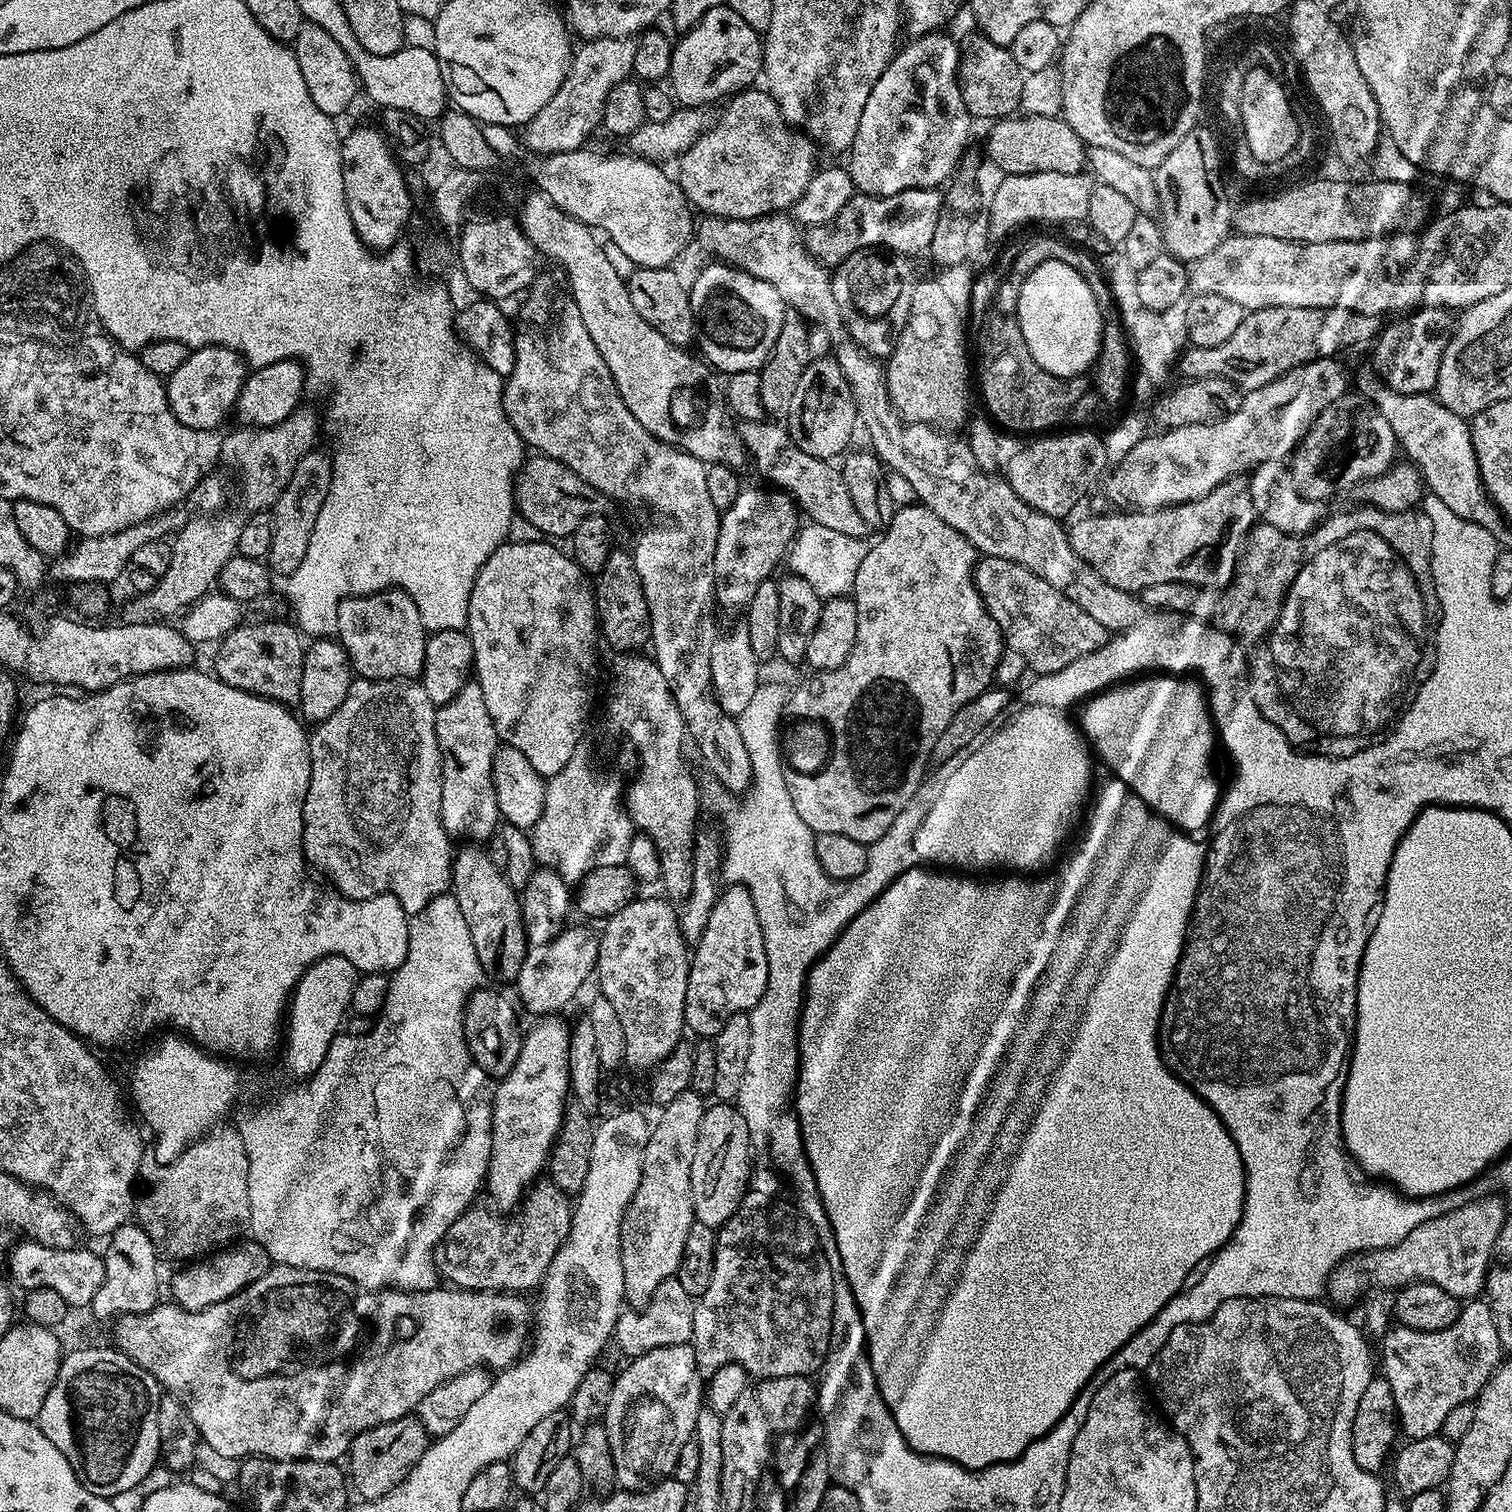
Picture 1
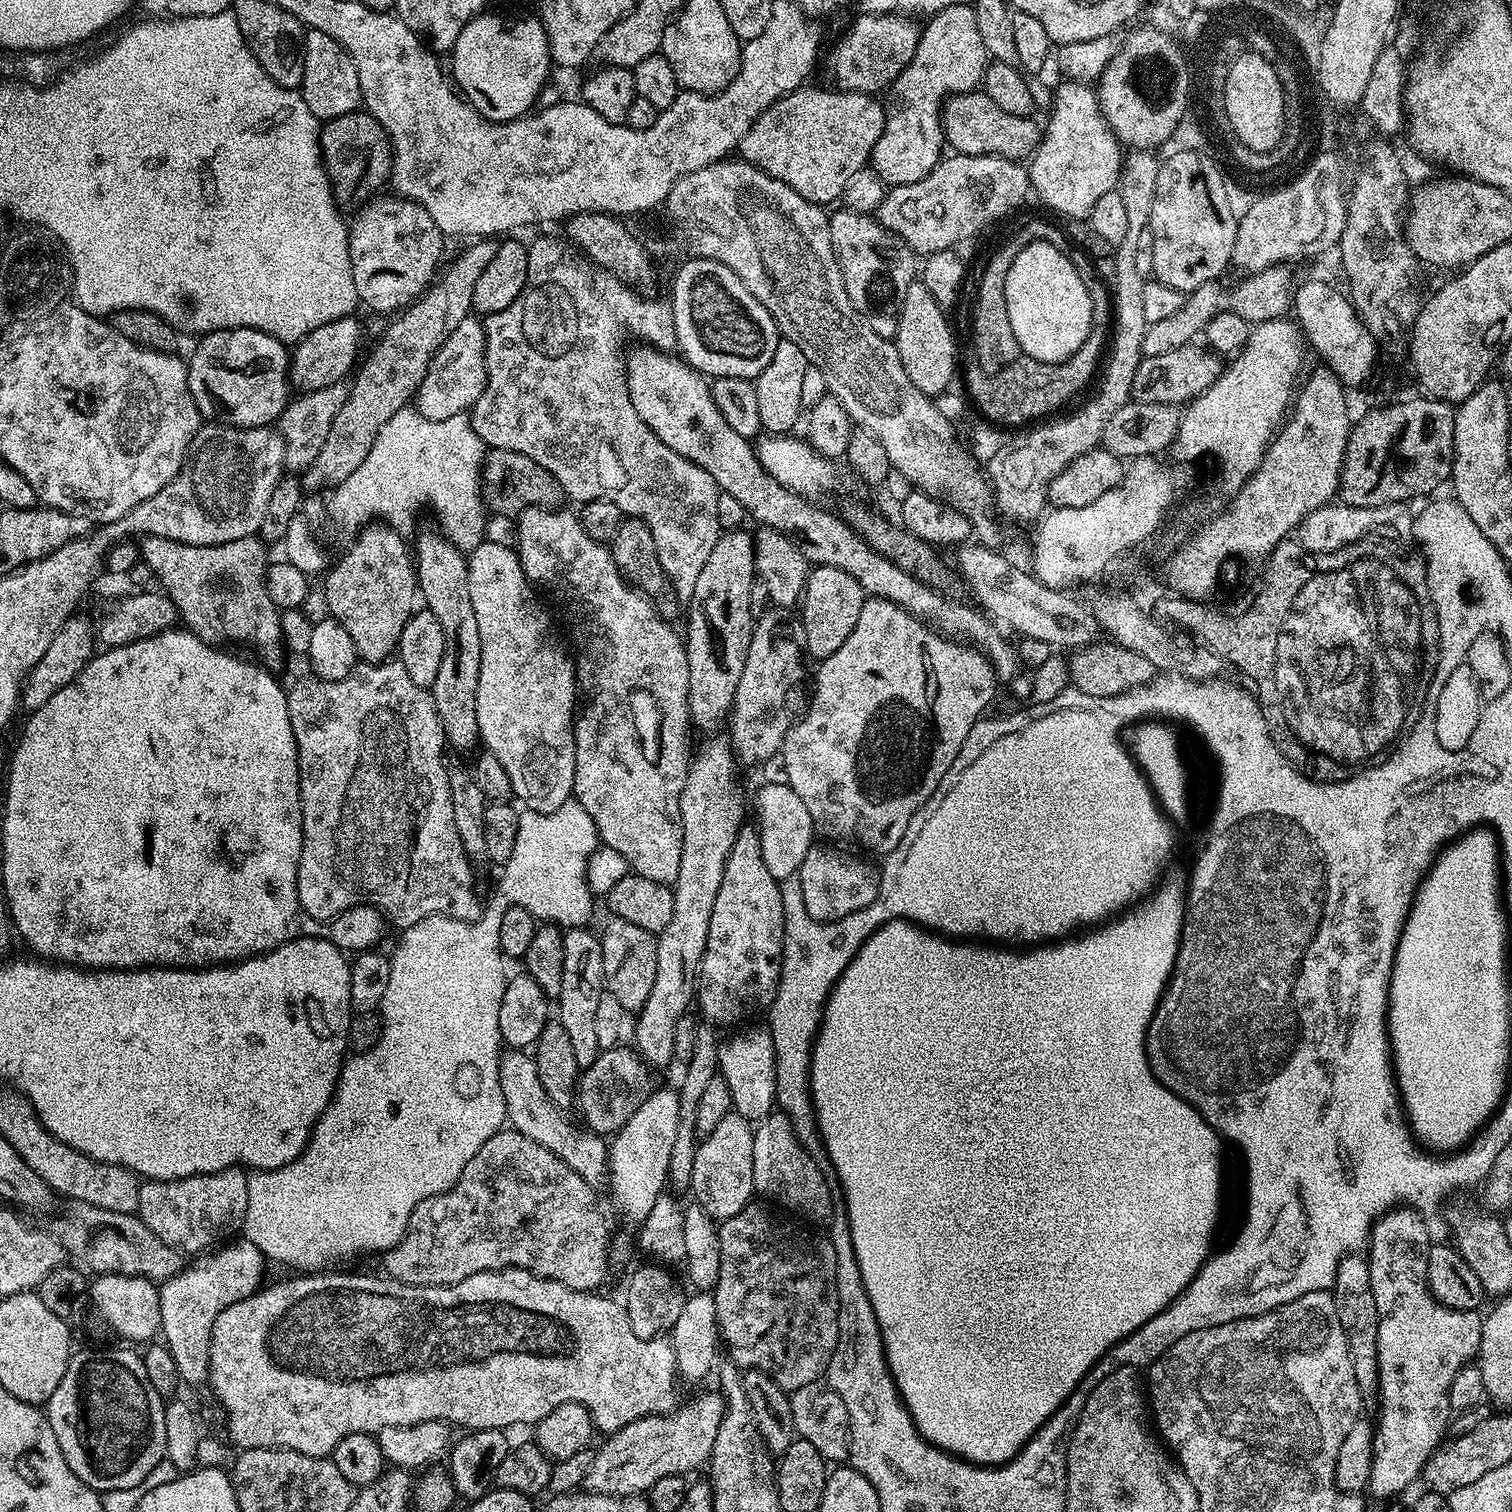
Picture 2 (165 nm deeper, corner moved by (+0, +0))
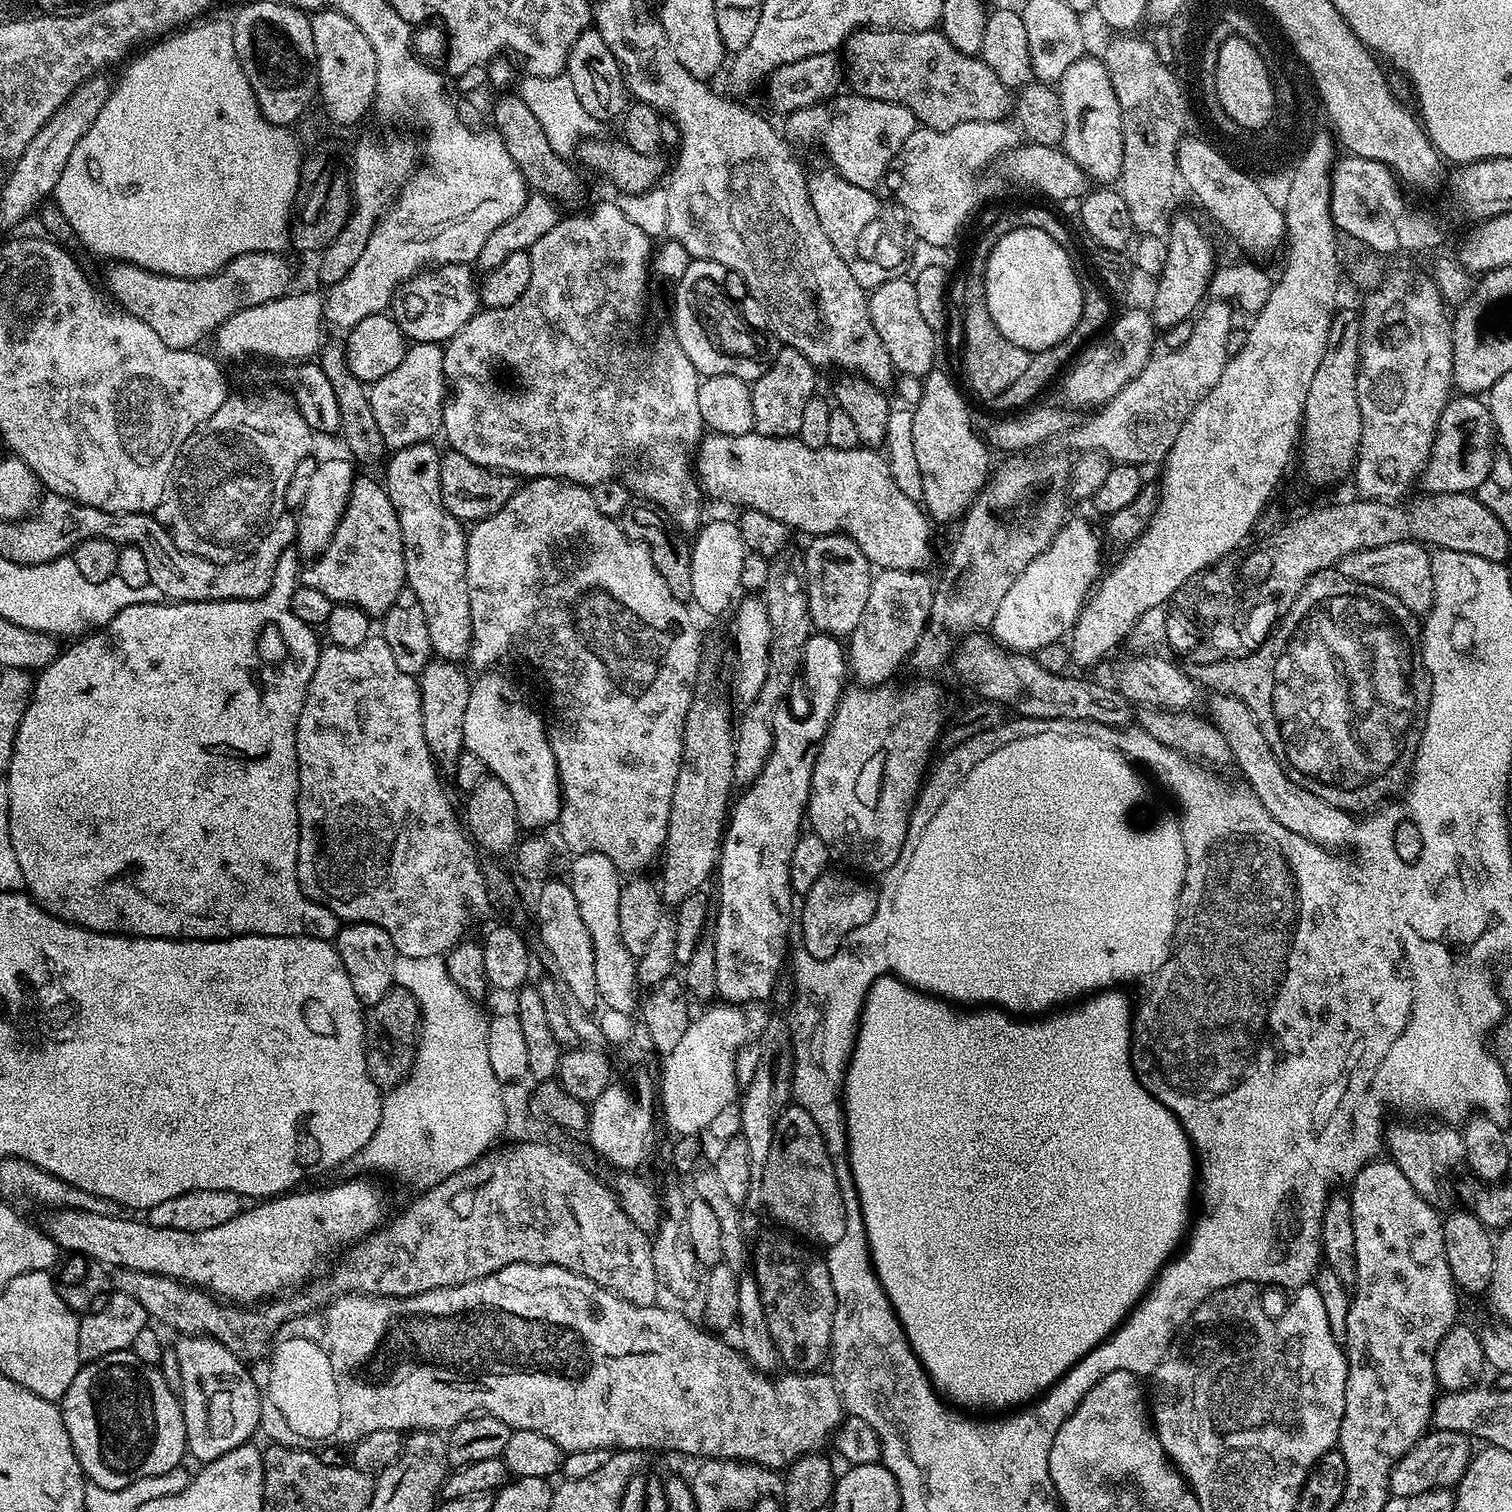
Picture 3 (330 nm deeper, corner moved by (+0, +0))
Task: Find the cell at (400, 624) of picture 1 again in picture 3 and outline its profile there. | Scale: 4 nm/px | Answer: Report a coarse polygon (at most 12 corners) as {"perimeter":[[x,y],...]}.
{"perimeter":[[379,479],[354,480],[329,544],[298,578],[383,618],[406,587]]}

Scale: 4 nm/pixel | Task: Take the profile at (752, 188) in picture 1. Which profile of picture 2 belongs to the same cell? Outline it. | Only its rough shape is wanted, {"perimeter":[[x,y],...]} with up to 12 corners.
{"perimeter":[[797,88],[738,152],[811,204],[871,161],[884,104]]}

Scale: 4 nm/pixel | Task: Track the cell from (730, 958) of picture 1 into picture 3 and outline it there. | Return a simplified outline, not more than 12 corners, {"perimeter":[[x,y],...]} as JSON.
{"perimeter":[[809,636],[808,713],[772,749],[720,841],[717,984],[773,995],[794,928],[790,858],[846,648]]}

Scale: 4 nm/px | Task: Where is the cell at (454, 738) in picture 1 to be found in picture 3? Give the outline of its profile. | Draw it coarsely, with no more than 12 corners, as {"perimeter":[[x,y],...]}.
{"perimeter":[[395,449],[382,483],[433,653],[472,645],[465,525],[442,452]]}

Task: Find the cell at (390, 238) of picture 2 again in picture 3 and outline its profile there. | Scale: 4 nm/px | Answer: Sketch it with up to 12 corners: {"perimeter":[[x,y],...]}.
{"perimeter":[[466,264],[417,272],[390,312],[409,341],[443,345],[481,307]]}

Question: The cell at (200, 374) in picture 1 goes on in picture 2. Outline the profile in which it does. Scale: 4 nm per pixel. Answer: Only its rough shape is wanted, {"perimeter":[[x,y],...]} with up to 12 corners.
{"perimeter":[[257,328],[205,332],[187,357],[201,417],[275,425],[290,352]]}

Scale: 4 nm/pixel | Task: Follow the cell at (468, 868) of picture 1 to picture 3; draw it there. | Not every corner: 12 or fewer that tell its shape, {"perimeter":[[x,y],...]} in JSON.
{"perimeter":[[459,663],[418,677],[432,760],[455,777],[472,689]]}

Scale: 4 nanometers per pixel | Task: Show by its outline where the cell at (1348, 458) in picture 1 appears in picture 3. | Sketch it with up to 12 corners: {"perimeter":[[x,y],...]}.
{"perimeter":[[1456,394],[1424,464],[1428,494],[1475,493],[1494,459],[1487,403]]}

